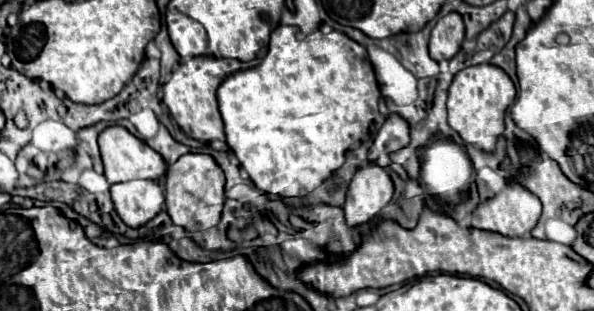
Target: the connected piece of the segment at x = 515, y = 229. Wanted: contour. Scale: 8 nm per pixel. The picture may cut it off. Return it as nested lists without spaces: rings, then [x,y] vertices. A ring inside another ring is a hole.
[[[508,183],[500,193],[478,203],[472,213],[472,227],[502,233],[508,237],[526,237],[540,219],[542,205],[518,183]]]

